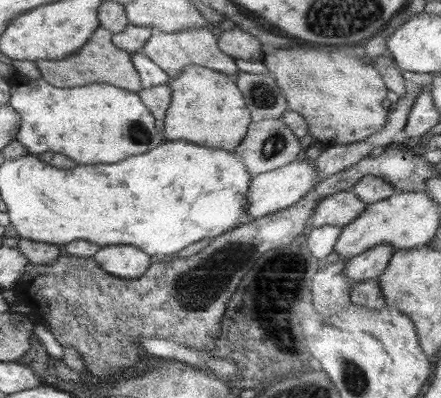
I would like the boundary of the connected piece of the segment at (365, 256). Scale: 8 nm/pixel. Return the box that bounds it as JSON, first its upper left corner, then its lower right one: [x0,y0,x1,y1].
[340,243,393,287]

